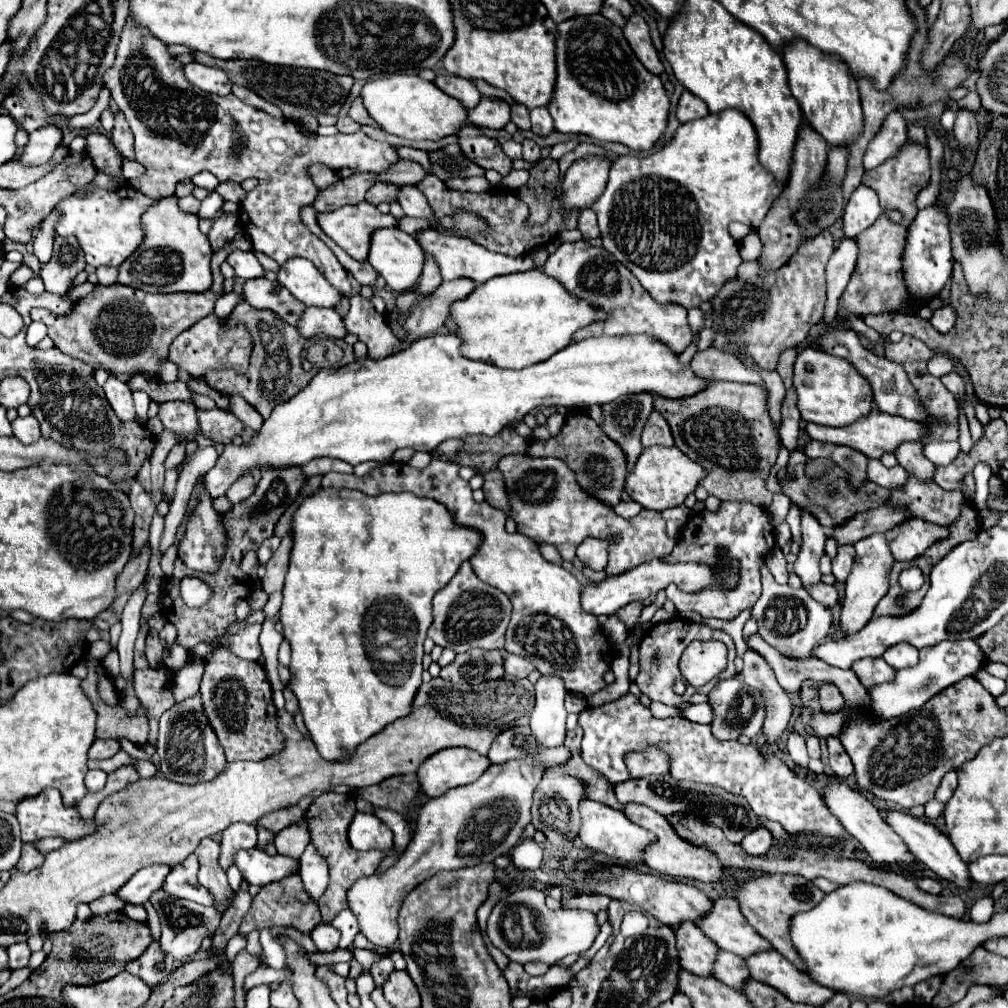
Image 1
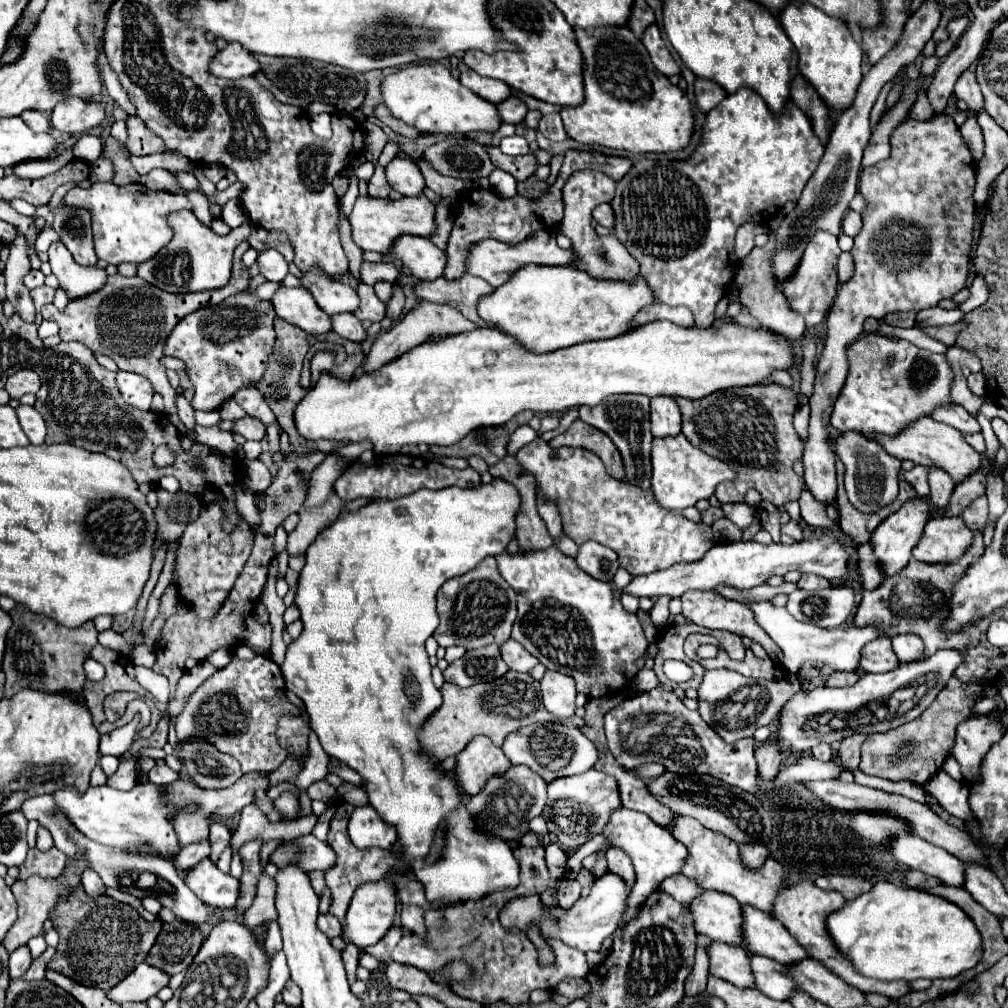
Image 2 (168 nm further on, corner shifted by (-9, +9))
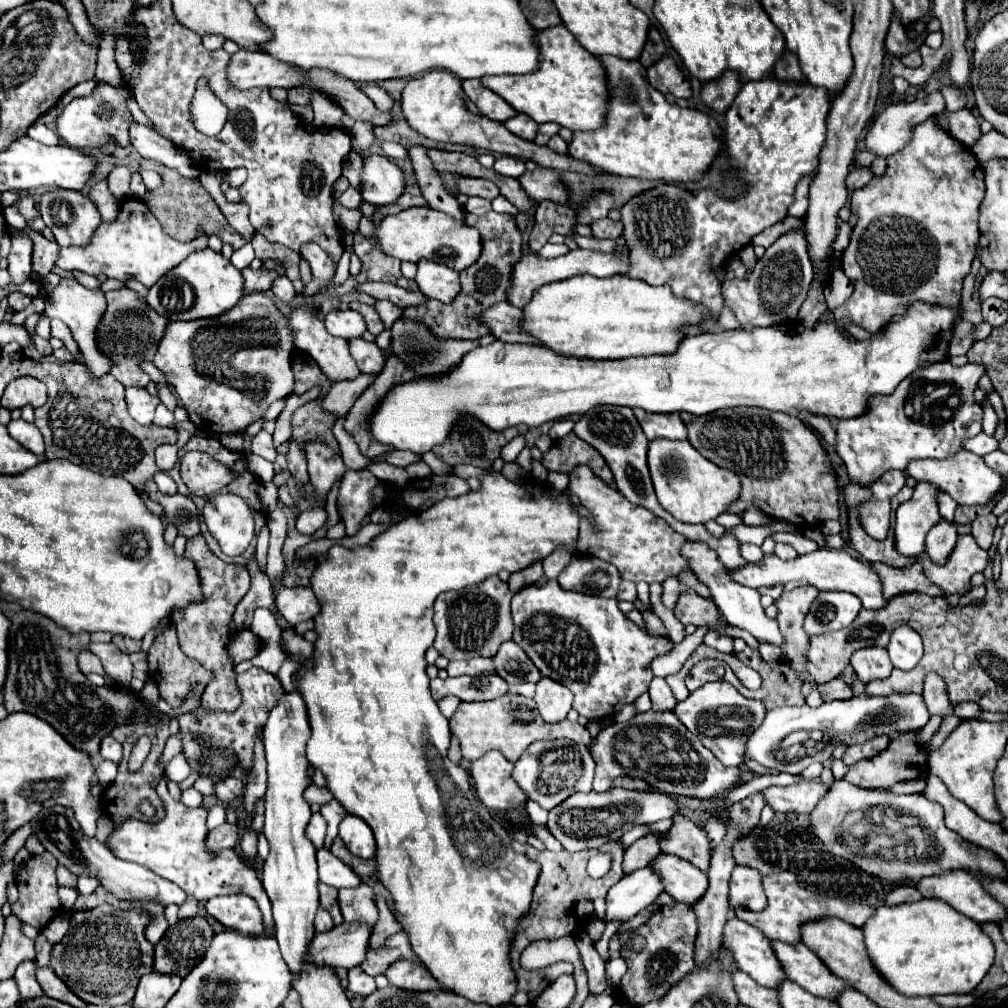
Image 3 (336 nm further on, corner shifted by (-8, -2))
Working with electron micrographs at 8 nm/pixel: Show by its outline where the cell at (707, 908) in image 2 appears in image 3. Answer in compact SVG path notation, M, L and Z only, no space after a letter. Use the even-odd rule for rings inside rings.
M733 917L725 923L723 943L729 947L729 951L733 951L739 969L763 987L775 989L787 979L771 941L757 931L757 927Z

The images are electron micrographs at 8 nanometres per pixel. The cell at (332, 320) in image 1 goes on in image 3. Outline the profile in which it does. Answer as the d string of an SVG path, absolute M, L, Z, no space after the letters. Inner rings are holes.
M353 339L353 343L349 343L351 355L357 361L357 367L367 373L367 375L379 375L385 367L385 353L375 345L375 343L367 343L365 339Z

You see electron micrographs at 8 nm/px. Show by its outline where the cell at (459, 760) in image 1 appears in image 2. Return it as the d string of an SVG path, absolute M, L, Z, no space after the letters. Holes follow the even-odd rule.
M474 736L468 746L456 754L452 776L466 796L474 796L490 776L506 772L508 766L510 760L504 756L502 748L494 746L486 736Z

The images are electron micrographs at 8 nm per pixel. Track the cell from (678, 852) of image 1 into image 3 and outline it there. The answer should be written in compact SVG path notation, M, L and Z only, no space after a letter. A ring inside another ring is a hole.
M789 871L777 873L777 875L768 875L762 877L762 886L767 897L767 907L759 913L753 911L735 911L735 915L757 927L759 931L765 933L767 939L771 941L783 941L789 945L795 945L801 941L801 927L809 921L819 921L819 919L827 919L827 917L835 917L841 919L845 923L851 923L853 927L863 927L867 923L867 919L873 915L873 909L867 903L847 903L841 899L833 899L833 897L823 897L819 893L813 893L805 887L801 887L797 883L797 877Z

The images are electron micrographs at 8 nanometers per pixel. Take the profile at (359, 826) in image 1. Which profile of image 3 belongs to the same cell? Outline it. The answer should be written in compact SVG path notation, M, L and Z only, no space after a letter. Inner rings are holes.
M347 815L339 825L339 837L355 857L371 859L375 855L375 839L363 819Z

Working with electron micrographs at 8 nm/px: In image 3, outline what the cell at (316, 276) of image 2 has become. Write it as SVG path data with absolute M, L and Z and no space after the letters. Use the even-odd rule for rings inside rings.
M347 309L347 311L331 311L325 317L325 327L327 327L327 331L331 335L343 337L345 341L363 337L363 333L367 331L365 321L361 319L361 315L357 311L351 311L351 309Z

